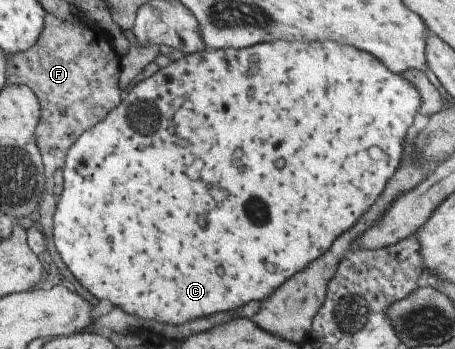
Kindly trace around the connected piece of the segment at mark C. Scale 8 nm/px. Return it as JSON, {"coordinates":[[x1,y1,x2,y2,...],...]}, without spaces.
{"coordinates":[[276,40,276,42,266,42,266,44,256,44,250,48,223,48,223,49,206,49,202,52,187,53,182,58,164,66,152,76,142,80,136,84,124,98,120,104,98,124,94,124,90,130,82,133,82,136,70,146,68,154,66,154,66,162,64,163,62,172,64,176,64,188,59,196,56,210,53,216,53,235,54,244,60,253,61,259,66,264,74,278,99,301,102,299,110,300,114,306,118,306,127,314,132,314,144,320,158,320,163,324,180,325,187,321,202,318,202,316,210,316,219,312,230,312,237,310,243,305,251,301,264,300,270,298,284,282,290,280,296,272,308,268,312,262,316,262,324,252,328,252,328,248,336,242,341,234,344,234,356,221,362,218,363,214,372,208,372,205,378,200,378,197,384,192,388,181,394,176,404,158,406,148,405,140,410,126,414,124,414,118,420,108,420,94,414,88,414,84,410,84,406,78,402,78,401,74,390,72,378,58,374,58,368,52,360,52,348,44,340,44,340,42,286,42,286,40]]}

